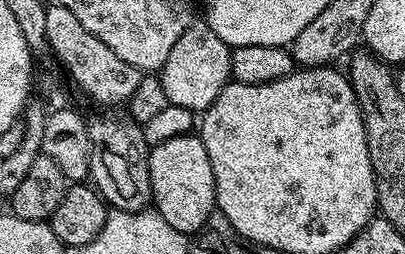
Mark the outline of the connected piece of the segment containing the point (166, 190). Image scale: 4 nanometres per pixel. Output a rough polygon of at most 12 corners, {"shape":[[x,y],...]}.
{"shape":[[200,136],[149,150],[155,212],[195,234],[214,213]]}

